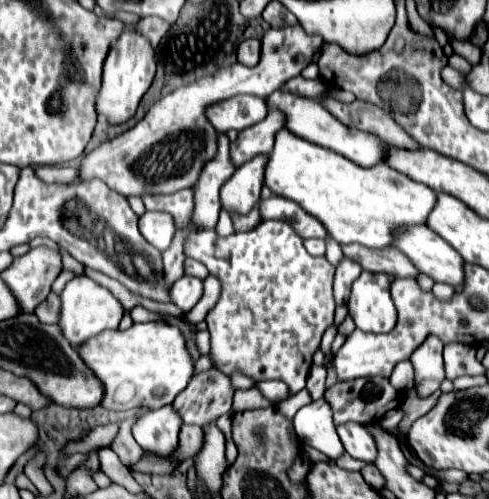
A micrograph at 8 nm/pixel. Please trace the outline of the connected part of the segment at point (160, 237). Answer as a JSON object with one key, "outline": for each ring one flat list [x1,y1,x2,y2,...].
{"outline":[[145,212,139,218,139,232,151,246,155,246,159,252,165,252,173,242,175,224,169,214]]}

